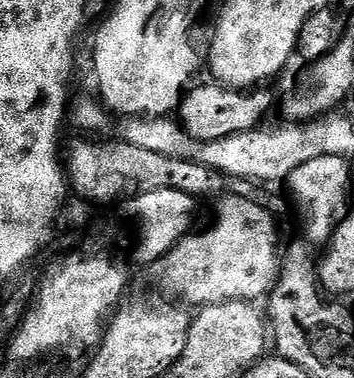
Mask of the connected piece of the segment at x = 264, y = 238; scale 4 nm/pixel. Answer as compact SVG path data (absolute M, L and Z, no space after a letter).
M226 196L215 210L214 225L203 232L191 231L185 236L167 256L163 256L157 264L153 265L154 280L162 287L166 296L175 296L183 305L222 304L225 300L261 301L271 293L271 288L278 274L280 257L280 243L278 244L278 228L274 225L274 216L262 204L249 200L246 196Z

